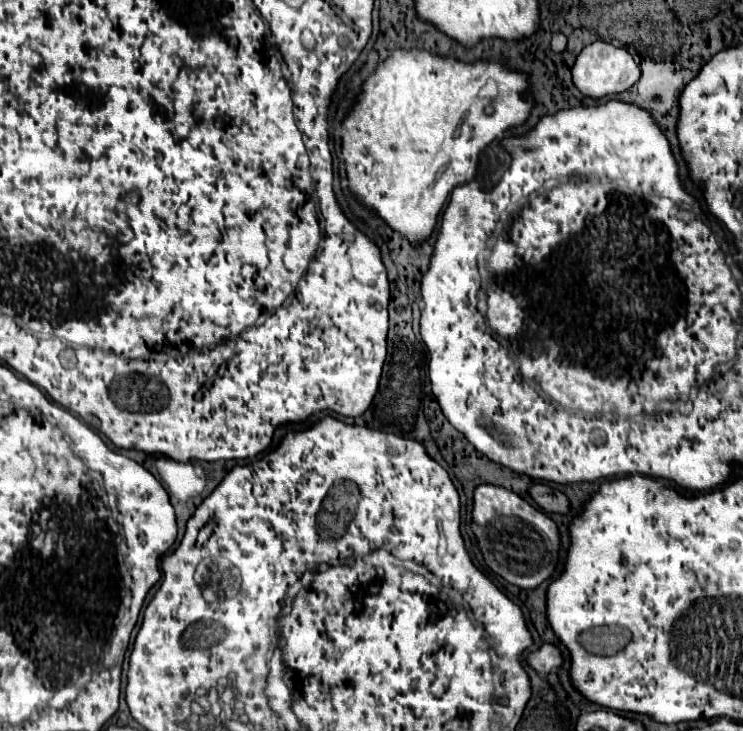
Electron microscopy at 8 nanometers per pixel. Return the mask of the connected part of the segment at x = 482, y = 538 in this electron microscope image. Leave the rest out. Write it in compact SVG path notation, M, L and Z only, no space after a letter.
M491 484L475 488L473 532L479 540L487 566L509 584L533 590L549 580L557 570L561 552L559 526L547 514L539 512L539 508L531 506L511 490Z

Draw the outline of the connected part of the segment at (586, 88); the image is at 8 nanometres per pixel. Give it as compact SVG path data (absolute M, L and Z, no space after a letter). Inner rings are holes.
M597 40L581 50L581 54L575 60L573 66L573 82L581 90L581 94L591 98L603 98L611 94L619 94L627 88L631 88L641 76L641 68L633 60L631 52L627 48L617 48L611 42Z

